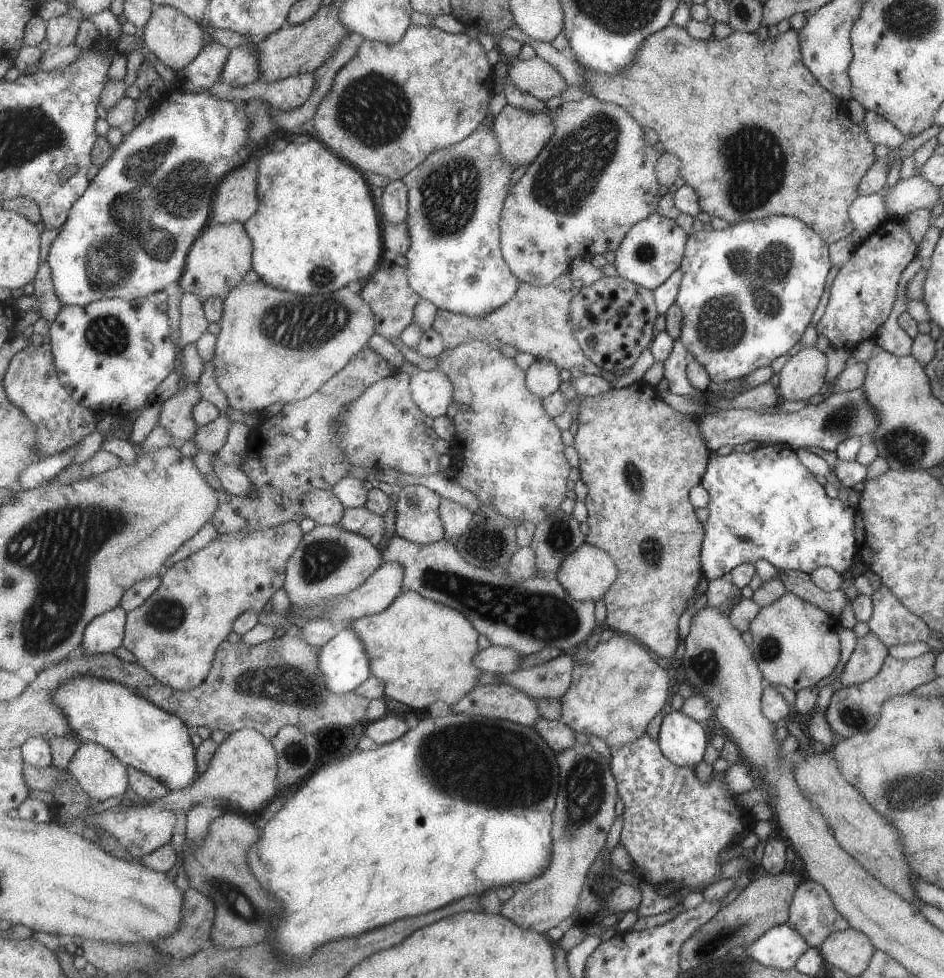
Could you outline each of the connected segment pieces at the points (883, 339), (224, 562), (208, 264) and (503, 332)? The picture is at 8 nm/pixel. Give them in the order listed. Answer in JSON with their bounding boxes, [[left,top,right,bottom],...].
[[872,302,912,357],[124,521,304,691],[179,221,254,302],[433,274,601,379]]

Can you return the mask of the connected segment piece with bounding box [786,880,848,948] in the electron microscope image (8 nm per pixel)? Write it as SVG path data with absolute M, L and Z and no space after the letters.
M811 880L801 882L796 888L786 923L796 929L809 947L815 948L829 933L848 927L848 922L836 911L829 893Z

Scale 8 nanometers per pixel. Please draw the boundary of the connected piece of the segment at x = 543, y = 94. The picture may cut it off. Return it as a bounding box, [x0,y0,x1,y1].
[509,56,569,103]

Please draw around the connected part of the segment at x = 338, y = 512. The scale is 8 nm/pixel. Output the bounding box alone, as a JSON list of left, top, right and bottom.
[304,489,345,525]

